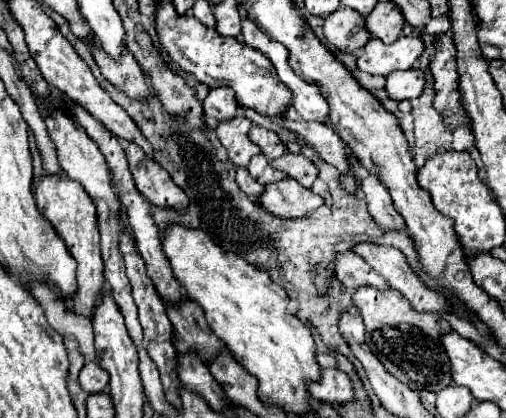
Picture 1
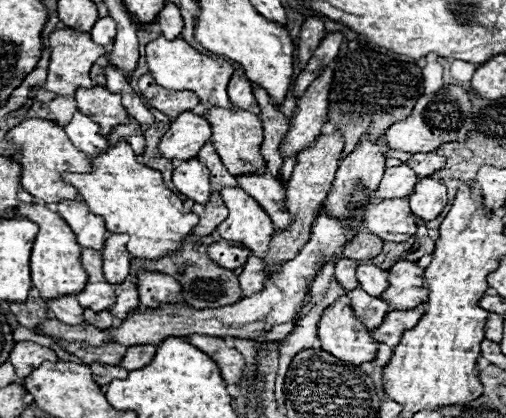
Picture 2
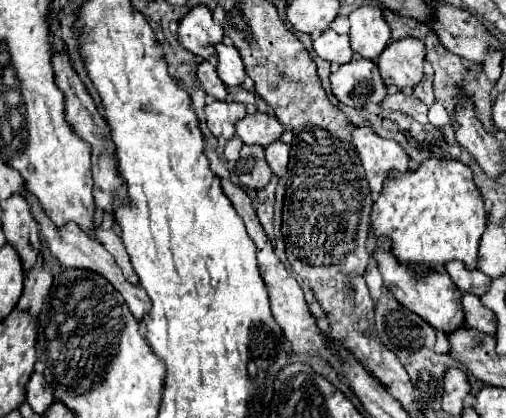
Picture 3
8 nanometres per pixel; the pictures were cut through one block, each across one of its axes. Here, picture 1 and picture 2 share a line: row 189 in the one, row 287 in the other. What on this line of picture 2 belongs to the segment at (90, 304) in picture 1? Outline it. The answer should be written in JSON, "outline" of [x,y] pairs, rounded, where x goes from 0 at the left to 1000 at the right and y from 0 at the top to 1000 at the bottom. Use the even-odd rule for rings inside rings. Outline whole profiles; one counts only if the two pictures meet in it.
{"outline":[[[40,483],[32,493],[36,517],[55,522],[79,541],[75,574],[67,574],[63,617],[59,617],[59,646],[63,646],[63,679],[79,694],[87,713],[115,713],[115,708],[138,708],[154,703],[162,684],[170,679],[170,651],[158,636],[158,584],[146,569],[146,555],[138,541],[103,502],[95,502],[87,488],[47,488]]]}

